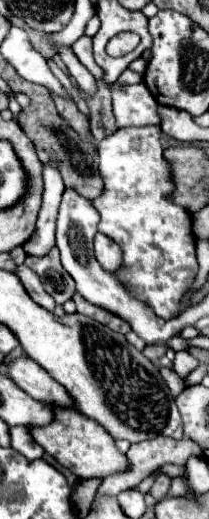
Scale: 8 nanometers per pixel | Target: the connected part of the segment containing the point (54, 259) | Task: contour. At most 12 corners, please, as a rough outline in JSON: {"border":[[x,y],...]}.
{"border":[[53,247],[25,265],[39,275],[45,291],[63,305],[75,295],[75,281]]}

